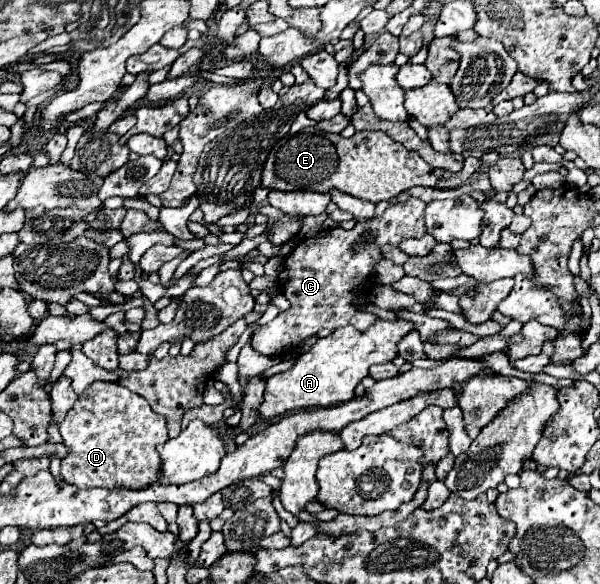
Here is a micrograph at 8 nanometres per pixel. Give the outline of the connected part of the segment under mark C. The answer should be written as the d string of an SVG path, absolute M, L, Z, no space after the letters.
M410 197L406 202L396 202L390 204L386 208L386 212L378 218L370 218L364 222L356 222L356 226L352 230L342 230L342 228L332 228L332 230L322 230L312 238L304 238L284 260L284 270L278 274L278 288L282 290L282 294L290 300L290 310L280 312L274 320L270 320L266 326L262 326L260 330L254 332L252 336L252 348L264 356L282 356L290 350L294 350L304 338L318 334L322 328L342 328L352 324L358 332L368 330L378 316L366 310L358 310L358 306L354 304L356 296L370 292L372 288L372 272L374 266L384 258L382 256L382 246L392 244L398 246L402 240L408 238L420 238L422 234L426 234L424 228L424 215L426 204L418 198Z

